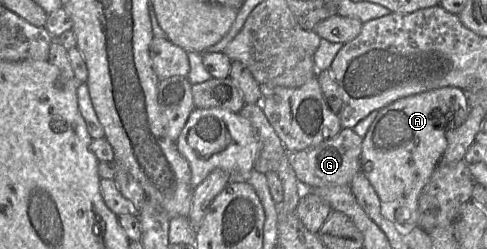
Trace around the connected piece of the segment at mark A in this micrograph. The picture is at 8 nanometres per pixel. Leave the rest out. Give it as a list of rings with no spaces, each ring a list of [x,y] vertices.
[[[447,86],[398,99],[378,111],[363,137],[361,170],[380,199],[382,214],[401,233],[408,233],[418,226],[418,200],[447,148],[446,132],[450,121],[444,117],[451,114],[454,121],[458,112],[455,105],[462,108],[464,122],[469,115],[470,105],[468,94],[460,88]]]

